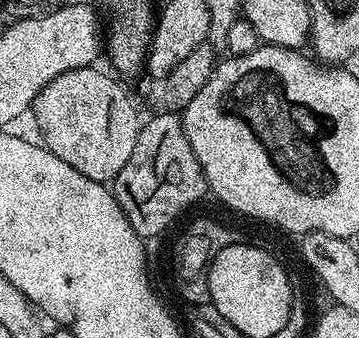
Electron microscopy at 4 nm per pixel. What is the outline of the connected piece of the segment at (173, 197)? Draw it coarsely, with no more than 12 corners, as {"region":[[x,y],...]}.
{"region":[[181,115],[138,130],[112,182],[126,223],[158,236],[208,191]]}

